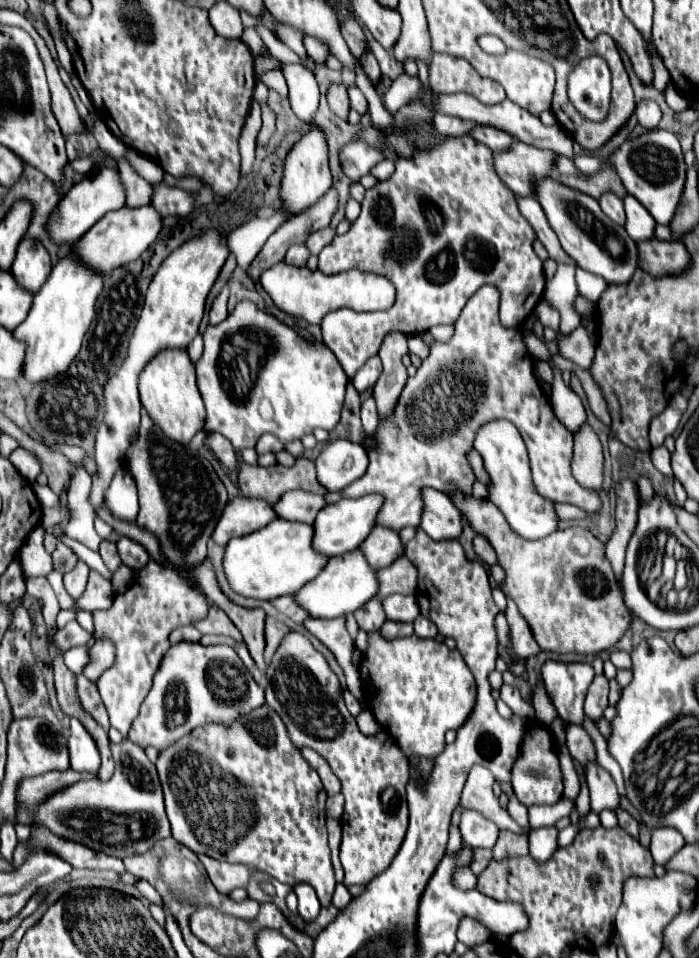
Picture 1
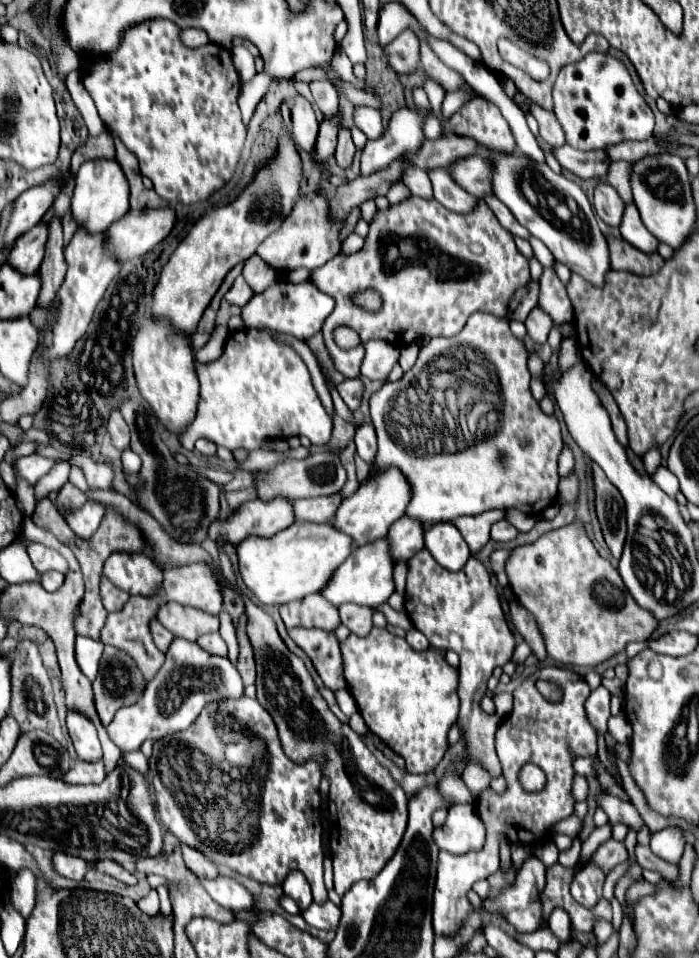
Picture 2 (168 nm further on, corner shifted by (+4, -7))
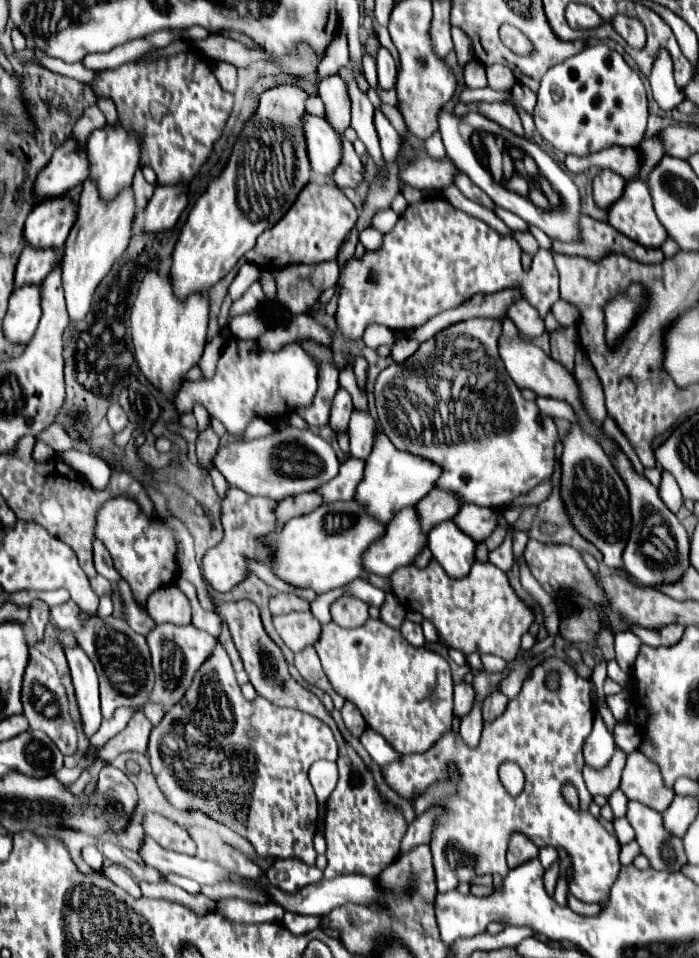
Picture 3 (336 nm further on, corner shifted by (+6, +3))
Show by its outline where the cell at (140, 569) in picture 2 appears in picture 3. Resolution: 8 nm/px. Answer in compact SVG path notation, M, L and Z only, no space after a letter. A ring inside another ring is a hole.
M94 541L94 543L92 543L92 551L94 551L94 567L96 567L98 575L102 575L102 577L106 577L108 581L116 583L116 581L120 579L120 575L118 575L118 571L116 571L114 565L112 565L112 559L110 559L106 547L104 547L100 541Z

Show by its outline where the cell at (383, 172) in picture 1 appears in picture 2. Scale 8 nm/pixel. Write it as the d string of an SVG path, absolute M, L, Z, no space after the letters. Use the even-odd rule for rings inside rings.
M394 181L394 183L390 183L390 189L388 189L388 193L386 193L386 197L388 197L390 203L398 203L398 201L406 199L408 195L410 195L410 191L406 189L406 185L404 185L402 181Z

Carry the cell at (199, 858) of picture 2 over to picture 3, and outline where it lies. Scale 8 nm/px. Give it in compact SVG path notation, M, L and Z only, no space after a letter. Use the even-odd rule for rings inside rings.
M146 811L142 827L144 827L146 835L150 835L156 843L160 843L166 849L172 849L172 851L178 851L178 853L186 853L186 855L194 855L196 853L194 841L186 833L186 829L182 829L180 825L176 825L174 821L166 819L160 813Z

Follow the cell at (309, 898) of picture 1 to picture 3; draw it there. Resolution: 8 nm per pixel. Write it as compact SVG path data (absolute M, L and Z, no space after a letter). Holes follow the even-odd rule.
M276 859L266 871L266 879L272 887L278 887L284 893L300 891L302 887L317 883L323 877L318 867L310 867L298 859Z

